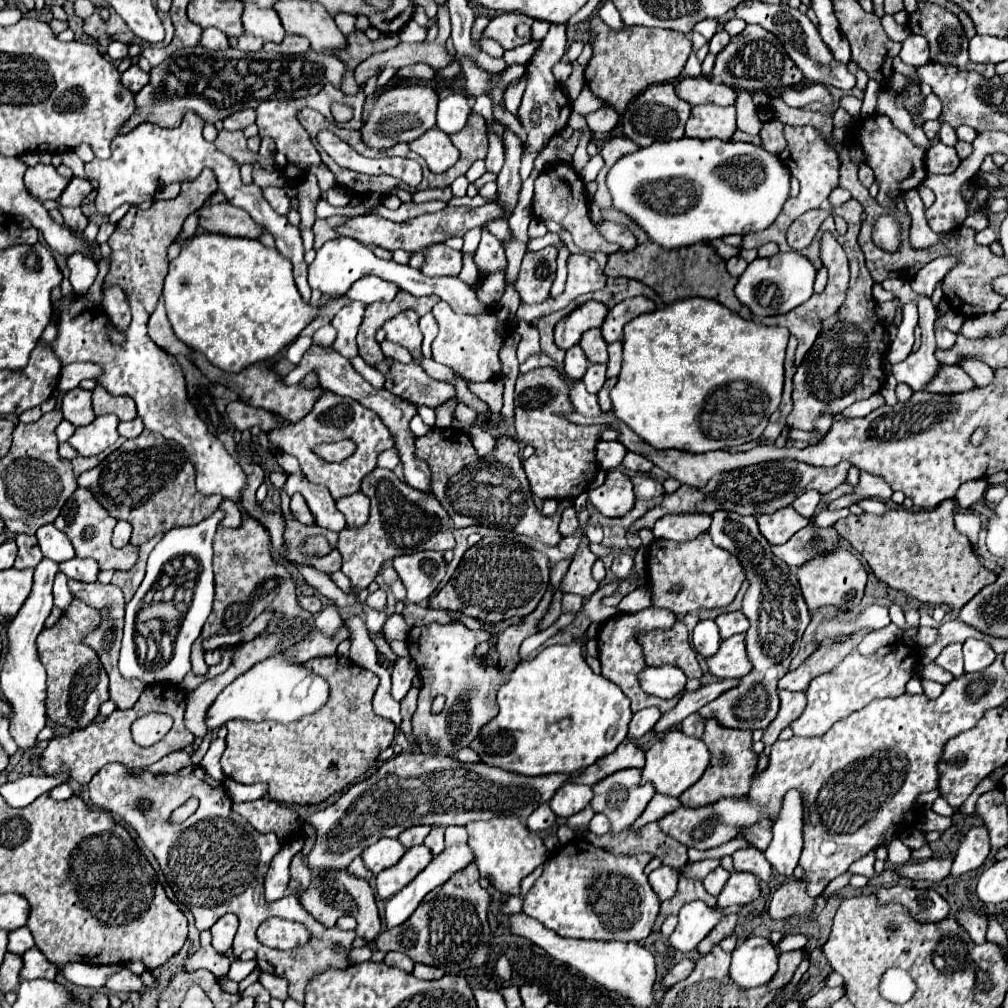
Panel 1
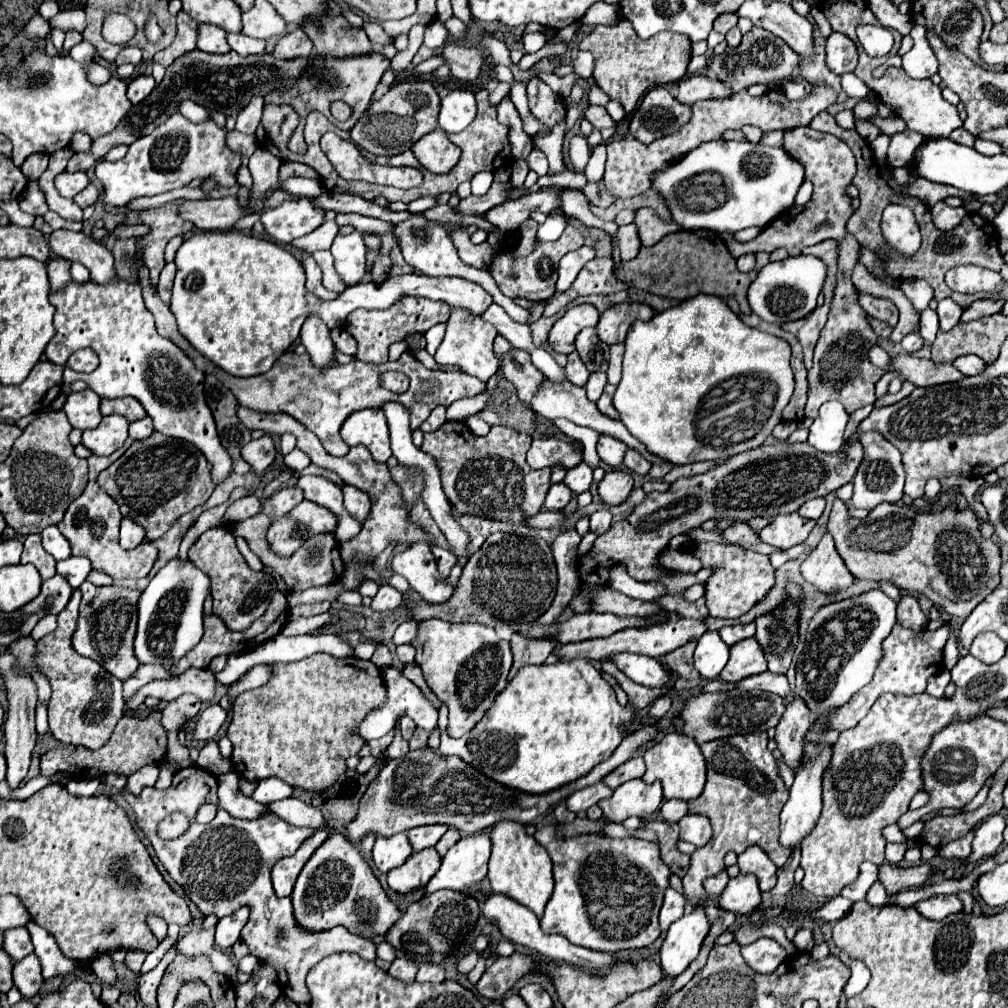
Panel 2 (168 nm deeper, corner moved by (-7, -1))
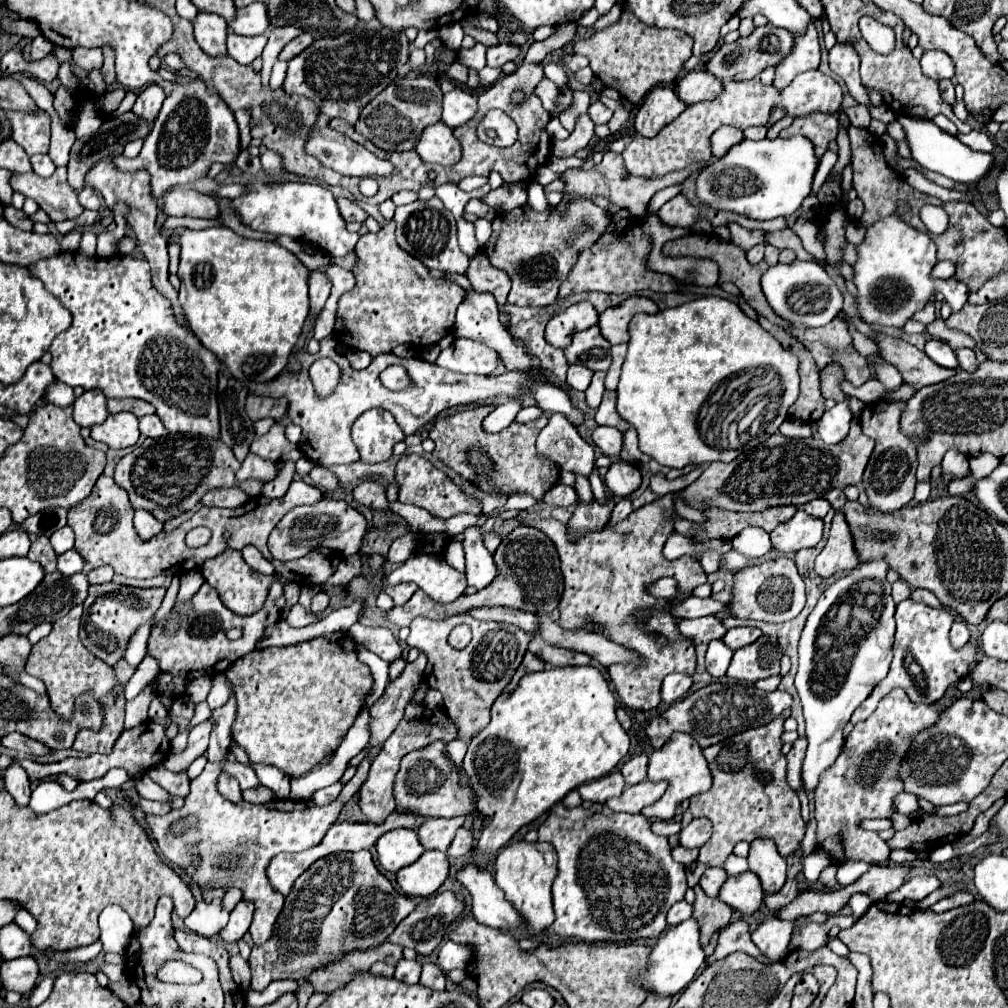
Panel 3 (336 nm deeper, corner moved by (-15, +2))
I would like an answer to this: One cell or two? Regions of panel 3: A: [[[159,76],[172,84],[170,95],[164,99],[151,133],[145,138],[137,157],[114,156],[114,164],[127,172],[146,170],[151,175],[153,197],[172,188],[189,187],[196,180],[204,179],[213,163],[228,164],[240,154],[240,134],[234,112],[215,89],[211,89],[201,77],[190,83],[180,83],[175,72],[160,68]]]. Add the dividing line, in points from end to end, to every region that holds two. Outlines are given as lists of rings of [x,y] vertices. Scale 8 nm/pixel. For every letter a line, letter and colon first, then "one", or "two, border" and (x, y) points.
A: one

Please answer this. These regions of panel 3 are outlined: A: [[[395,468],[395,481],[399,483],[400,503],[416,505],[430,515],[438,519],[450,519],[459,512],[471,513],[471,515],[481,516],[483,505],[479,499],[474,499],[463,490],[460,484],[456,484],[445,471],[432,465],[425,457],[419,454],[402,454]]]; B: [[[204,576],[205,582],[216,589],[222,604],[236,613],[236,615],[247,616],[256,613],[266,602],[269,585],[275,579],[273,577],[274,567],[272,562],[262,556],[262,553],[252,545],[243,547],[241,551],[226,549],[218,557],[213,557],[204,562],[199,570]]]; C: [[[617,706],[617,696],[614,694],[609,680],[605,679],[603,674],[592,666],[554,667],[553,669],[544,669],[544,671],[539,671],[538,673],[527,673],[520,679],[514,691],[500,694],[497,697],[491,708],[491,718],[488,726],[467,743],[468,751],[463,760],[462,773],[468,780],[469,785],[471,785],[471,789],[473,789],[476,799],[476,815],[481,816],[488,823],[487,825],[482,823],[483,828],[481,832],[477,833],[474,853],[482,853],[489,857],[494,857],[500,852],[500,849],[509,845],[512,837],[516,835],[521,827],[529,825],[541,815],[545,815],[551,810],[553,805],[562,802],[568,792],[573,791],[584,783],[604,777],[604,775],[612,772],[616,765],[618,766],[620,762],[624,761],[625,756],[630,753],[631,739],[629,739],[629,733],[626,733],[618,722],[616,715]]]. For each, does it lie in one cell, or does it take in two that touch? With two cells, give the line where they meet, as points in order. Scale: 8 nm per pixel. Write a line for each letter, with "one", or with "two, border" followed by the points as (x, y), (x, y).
A: one
B: two, border (241, 551), (241, 557), (251, 568), (272, 576)
C: one

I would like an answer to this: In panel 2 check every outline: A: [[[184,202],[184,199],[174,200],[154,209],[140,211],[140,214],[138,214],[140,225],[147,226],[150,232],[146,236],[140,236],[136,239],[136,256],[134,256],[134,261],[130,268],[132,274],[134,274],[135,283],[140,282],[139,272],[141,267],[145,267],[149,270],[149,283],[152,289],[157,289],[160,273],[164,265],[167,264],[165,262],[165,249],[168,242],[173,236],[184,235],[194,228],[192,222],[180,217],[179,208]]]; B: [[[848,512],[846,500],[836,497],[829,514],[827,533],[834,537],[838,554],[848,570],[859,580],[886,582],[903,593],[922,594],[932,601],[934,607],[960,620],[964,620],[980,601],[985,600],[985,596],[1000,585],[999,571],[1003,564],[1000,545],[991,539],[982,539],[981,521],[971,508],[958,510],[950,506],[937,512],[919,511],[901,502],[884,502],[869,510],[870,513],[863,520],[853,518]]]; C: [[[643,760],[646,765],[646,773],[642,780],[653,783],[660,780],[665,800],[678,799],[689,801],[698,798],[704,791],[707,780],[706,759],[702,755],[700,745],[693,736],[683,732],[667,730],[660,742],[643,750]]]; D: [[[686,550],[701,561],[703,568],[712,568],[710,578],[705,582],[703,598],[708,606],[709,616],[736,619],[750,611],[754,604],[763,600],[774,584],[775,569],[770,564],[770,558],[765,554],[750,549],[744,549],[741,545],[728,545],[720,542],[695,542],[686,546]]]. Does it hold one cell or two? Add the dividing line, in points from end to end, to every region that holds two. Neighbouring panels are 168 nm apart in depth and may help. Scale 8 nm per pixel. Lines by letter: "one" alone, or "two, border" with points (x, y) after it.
A: one
B: one
C: one
D: one

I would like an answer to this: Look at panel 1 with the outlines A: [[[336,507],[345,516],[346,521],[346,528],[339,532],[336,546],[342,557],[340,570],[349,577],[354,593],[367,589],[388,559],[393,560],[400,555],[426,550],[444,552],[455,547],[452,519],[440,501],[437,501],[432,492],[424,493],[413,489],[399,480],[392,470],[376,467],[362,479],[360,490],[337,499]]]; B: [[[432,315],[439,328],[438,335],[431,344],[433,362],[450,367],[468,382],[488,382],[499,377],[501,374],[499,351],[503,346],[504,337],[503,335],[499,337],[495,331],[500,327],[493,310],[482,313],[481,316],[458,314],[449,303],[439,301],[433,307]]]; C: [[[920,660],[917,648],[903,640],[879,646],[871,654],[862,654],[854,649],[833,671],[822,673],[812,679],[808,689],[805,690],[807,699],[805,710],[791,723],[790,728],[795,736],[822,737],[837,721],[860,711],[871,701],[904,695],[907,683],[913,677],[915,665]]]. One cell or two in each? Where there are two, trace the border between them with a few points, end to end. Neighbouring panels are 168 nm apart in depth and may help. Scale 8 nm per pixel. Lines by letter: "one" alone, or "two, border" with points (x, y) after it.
A: two, border (360, 489), (369, 499), (369, 516), (362, 525), (346, 528)
B: one
C: one

